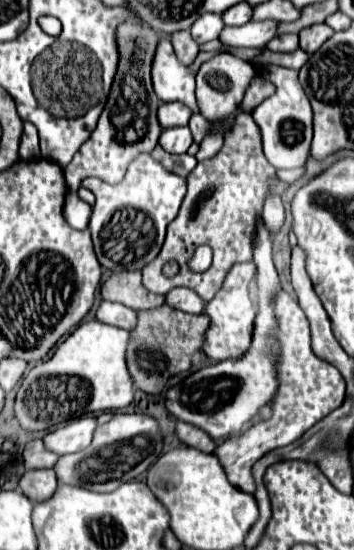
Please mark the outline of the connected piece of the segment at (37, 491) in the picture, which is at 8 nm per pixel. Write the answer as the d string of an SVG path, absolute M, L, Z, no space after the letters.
M39 469L39 471L27 471L19 479L19 489L29 497L33 503L45 501L51 497L57 489L57 475L53 469Z

